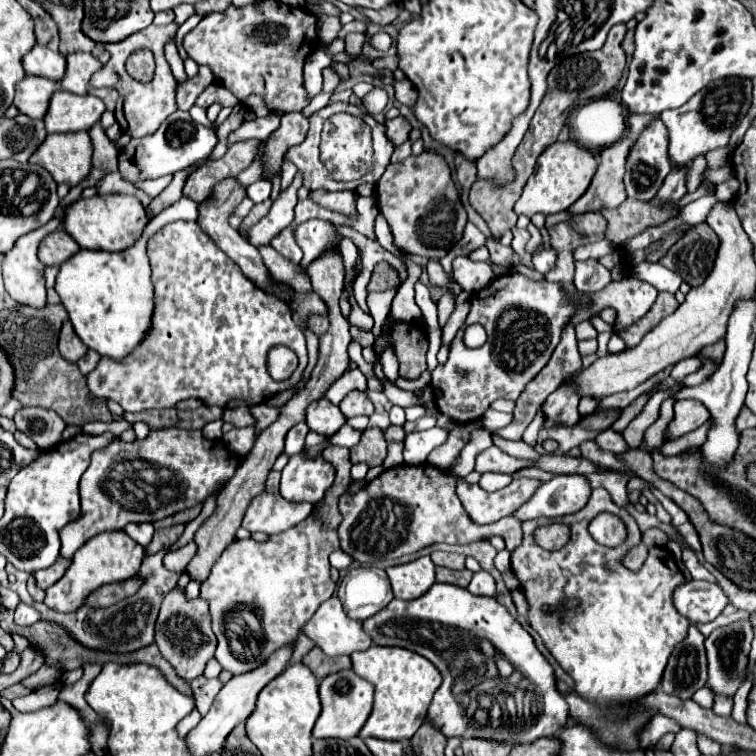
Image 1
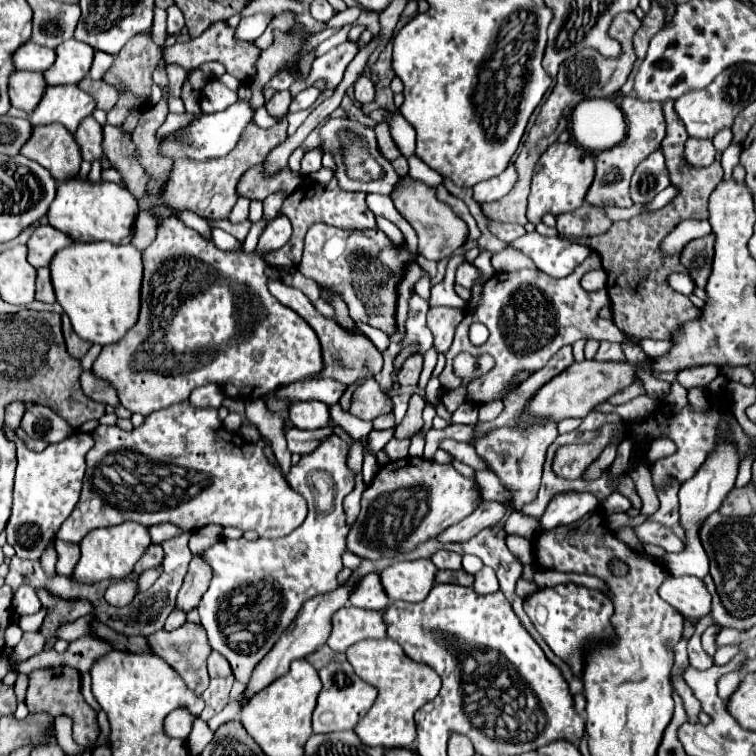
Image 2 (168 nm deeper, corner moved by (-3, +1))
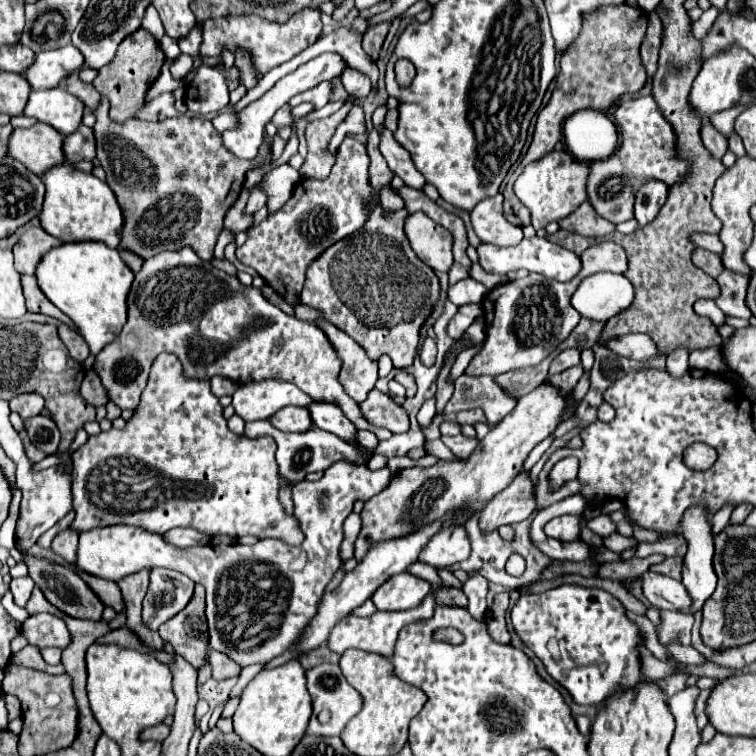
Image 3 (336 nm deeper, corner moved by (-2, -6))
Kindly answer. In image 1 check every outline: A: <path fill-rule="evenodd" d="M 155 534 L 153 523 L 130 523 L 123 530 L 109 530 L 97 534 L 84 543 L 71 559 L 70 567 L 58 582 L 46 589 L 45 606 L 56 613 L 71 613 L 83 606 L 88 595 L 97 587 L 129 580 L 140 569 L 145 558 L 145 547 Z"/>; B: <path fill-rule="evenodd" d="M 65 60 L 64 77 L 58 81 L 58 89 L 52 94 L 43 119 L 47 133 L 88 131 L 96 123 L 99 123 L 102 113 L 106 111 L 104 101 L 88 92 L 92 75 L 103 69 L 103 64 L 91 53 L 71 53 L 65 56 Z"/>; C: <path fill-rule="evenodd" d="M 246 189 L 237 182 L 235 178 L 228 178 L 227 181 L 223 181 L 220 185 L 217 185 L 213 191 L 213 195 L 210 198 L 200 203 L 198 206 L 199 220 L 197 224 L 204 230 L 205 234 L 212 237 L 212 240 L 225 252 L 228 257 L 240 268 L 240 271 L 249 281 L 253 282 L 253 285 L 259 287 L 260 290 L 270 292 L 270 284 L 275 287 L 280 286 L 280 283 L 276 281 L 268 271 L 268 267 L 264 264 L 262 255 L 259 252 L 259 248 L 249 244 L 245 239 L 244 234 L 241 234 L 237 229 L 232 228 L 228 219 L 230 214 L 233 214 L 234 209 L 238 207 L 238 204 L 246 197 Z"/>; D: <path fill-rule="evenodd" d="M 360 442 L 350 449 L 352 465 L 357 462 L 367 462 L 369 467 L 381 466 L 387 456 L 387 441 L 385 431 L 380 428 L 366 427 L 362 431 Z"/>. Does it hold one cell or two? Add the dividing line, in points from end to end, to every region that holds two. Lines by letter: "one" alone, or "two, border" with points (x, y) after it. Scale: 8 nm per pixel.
A: two, border (123, 528), (129, 537), (144, 547)
B: two, border (58, 88), (71, 93), (88, 93)
C: one
D: one

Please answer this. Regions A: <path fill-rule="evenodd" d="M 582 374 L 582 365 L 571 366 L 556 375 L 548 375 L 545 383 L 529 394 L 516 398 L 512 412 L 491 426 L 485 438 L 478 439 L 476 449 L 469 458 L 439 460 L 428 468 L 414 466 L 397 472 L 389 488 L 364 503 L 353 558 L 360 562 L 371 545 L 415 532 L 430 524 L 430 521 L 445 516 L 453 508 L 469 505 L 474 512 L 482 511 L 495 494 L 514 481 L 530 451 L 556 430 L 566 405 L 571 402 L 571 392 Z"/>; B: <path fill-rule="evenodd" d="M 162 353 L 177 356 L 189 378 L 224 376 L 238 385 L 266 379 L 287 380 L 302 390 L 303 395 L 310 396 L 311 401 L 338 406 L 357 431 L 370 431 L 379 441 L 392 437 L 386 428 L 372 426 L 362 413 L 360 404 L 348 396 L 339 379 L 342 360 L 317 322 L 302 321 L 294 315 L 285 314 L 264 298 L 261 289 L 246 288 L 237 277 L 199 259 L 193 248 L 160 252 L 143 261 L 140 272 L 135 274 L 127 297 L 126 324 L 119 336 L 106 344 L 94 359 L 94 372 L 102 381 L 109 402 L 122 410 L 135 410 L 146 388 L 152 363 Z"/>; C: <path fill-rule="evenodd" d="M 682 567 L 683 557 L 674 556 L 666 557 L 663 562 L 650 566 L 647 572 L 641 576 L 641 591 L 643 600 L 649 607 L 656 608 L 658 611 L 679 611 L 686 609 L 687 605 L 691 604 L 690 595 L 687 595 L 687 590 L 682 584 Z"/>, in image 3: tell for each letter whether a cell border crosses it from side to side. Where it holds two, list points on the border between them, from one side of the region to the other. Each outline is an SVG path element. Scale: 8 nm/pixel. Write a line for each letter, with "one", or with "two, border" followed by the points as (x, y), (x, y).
A: two, border (545, 383), (553, 386), (563, 396), (570, 395)
B: one
C: two, border (649, 570), (668, 575), (680, 581)

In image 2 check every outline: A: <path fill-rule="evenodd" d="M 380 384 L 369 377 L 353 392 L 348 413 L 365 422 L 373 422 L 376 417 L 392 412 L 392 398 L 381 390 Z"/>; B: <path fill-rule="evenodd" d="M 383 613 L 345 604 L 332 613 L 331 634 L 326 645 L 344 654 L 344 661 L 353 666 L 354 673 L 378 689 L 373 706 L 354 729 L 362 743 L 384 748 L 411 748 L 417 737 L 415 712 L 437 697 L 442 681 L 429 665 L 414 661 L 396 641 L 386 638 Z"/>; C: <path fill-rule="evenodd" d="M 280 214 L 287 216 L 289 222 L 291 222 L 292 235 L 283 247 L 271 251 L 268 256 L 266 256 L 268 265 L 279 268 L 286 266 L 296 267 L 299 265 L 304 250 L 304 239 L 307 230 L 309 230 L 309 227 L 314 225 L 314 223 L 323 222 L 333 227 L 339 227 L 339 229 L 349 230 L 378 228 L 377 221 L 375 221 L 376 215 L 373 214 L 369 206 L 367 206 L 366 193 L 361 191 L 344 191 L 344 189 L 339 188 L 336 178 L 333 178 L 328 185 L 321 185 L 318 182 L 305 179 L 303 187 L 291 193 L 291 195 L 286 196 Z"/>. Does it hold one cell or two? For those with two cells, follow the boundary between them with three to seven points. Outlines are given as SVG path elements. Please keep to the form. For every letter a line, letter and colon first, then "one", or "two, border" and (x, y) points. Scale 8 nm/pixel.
A: one
B: two, border (385, 638), (357, 641), (343, 653)
C: one

